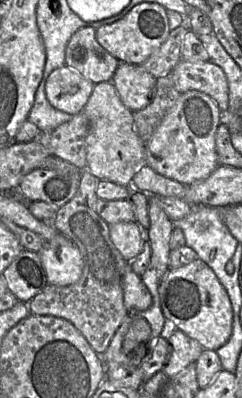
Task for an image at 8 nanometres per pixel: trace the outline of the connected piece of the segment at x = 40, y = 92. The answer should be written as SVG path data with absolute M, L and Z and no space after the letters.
M46 77L37 87L34 104L28 114L27 120L35 124L40 132L47 132L69 121L73 115L55 109L47 100L45 93Z

